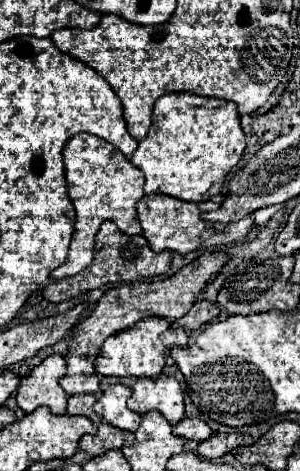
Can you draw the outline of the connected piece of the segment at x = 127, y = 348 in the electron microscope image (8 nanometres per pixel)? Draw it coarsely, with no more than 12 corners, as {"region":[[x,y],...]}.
{"region":[[144,318],[110,336],[98,358],[102,376],[158,378],[164,318]]}

